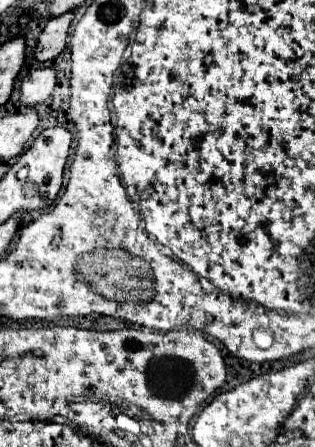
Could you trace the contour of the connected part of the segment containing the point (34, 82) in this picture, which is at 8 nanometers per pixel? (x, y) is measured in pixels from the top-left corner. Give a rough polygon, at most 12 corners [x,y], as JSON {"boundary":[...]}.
{"boundary":[[51,66],[31,70],[21,82],[23,106],[45,102],[55,88]]}

